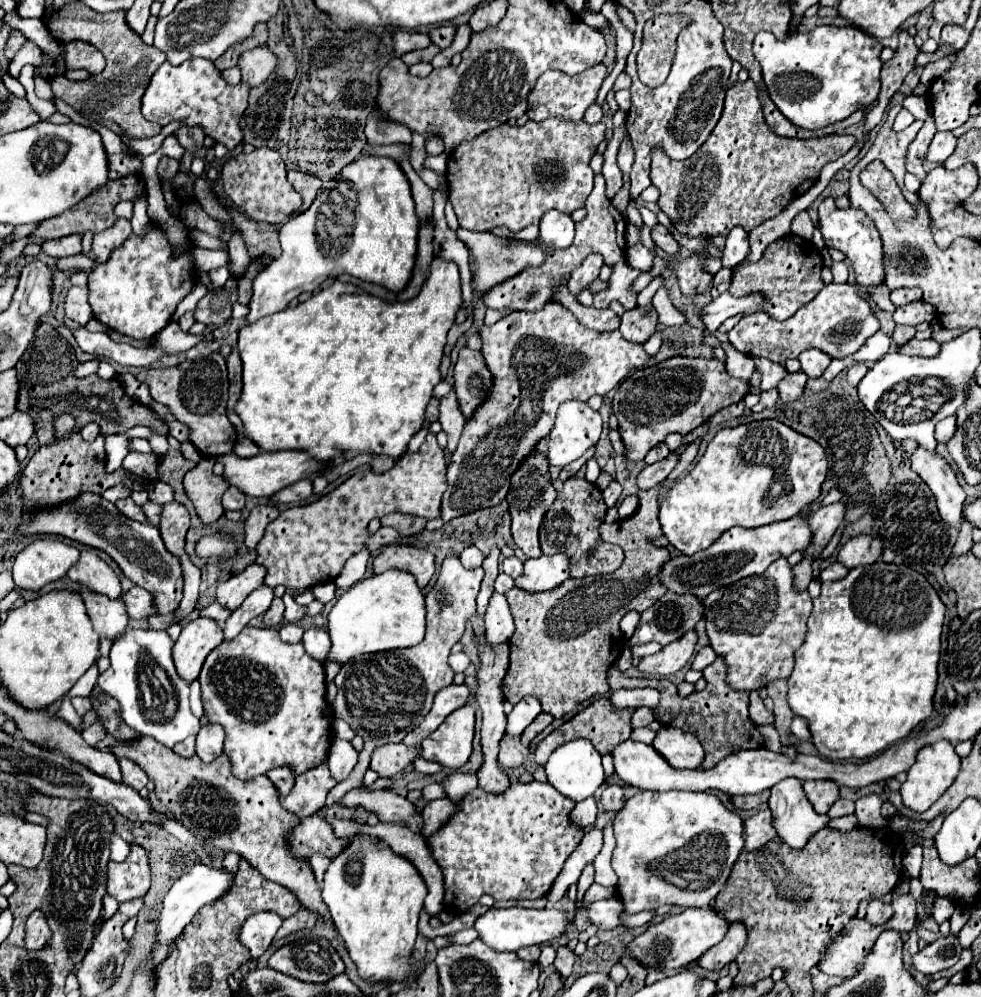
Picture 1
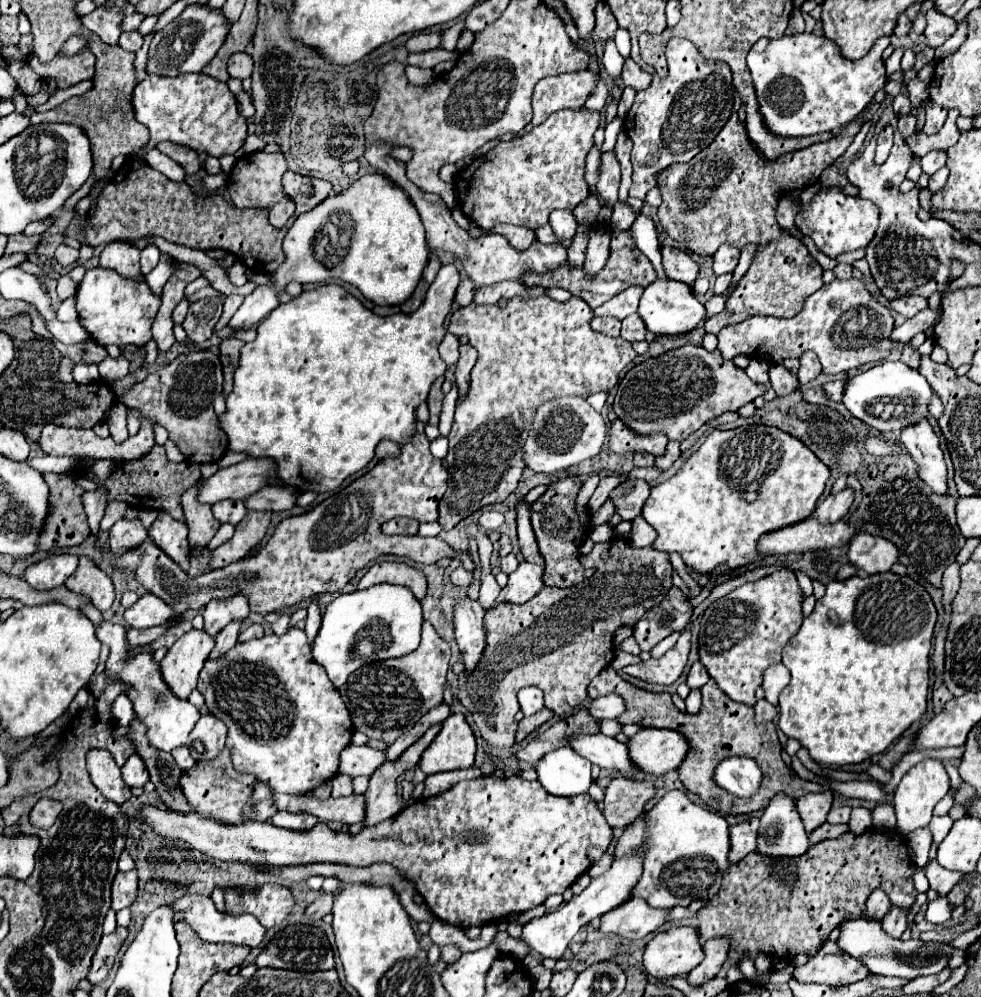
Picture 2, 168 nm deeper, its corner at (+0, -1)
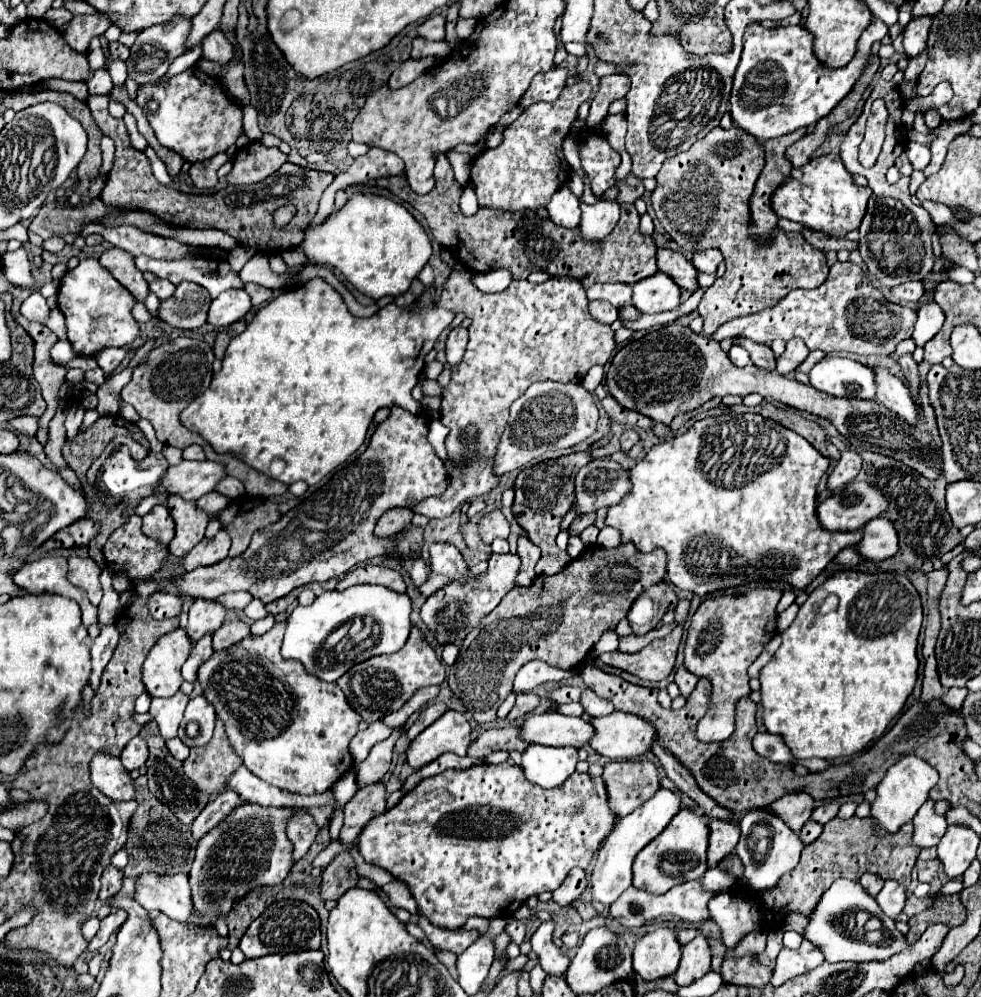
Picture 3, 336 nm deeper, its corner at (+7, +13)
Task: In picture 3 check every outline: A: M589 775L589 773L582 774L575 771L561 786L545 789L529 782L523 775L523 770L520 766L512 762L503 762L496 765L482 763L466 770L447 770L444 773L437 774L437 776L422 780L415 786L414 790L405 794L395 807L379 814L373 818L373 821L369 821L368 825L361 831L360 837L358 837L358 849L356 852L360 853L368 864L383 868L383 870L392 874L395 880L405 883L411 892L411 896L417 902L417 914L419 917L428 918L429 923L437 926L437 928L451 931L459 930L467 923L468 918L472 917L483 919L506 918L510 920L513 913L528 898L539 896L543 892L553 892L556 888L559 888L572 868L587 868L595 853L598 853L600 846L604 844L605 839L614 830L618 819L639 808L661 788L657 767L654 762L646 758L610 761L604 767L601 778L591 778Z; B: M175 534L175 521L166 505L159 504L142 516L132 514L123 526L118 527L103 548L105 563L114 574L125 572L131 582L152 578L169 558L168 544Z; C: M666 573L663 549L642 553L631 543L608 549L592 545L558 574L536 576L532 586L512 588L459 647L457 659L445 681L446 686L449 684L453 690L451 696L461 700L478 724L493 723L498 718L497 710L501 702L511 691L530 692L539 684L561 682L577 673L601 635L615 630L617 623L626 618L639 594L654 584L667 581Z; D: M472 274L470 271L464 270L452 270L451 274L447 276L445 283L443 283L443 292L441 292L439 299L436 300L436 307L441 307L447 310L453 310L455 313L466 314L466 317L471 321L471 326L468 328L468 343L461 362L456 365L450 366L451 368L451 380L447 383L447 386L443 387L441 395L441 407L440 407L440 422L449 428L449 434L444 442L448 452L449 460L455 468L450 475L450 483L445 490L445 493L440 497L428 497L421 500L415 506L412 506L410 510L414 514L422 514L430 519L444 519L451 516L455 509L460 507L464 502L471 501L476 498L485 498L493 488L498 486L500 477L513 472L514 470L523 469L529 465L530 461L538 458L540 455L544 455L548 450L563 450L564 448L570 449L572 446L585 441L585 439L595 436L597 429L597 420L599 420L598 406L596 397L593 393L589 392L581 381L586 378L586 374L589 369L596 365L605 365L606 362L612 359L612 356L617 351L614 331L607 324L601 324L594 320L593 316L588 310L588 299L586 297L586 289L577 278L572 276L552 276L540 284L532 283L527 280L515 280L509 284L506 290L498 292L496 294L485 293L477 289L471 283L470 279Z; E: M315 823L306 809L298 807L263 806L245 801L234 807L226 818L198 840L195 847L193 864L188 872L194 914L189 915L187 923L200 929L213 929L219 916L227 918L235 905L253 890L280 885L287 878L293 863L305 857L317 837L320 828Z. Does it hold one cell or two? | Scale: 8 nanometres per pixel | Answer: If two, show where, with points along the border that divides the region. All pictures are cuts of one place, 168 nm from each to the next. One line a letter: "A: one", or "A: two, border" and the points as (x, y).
A: two, border (602, 777), (606, 786), (609, 807), (619, 817)
B: two, border (141, 516), (140, 530), (142, 533), (167, 545)
C: two, border (577, 670), (561, 669), (550, 665), (542, 658), (534, 658), (516, 672), (512, 690)
D: two, border (579, 383), (535, 381), (509, 407), (504, 429), (492, 456), (492, 471), (499, 477)
E: two, border (298, 809), (285, 826), (285, 833), (290, 843), (290, 860), (292, 863)

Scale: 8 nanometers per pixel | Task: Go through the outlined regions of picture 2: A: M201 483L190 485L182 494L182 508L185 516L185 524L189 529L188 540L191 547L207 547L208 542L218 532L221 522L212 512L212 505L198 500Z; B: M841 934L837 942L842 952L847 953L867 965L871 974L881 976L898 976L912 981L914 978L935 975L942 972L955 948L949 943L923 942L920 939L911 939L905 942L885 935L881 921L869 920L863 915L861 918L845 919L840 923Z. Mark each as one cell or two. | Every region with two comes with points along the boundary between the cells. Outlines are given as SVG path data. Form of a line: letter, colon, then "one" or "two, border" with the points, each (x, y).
A: one
B: one

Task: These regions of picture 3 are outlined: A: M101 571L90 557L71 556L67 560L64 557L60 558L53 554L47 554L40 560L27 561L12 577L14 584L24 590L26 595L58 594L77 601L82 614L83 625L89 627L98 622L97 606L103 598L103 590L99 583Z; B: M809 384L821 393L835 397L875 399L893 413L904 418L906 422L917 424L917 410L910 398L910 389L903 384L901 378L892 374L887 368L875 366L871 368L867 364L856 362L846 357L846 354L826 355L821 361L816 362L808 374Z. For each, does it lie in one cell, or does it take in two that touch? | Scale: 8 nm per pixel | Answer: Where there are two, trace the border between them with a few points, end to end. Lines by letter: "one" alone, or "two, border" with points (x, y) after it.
A: two, border (68, 560), (66, 578), (73, 585), (79, 587), (96, 607)
B: two, border (872, 368), (875, 382), (874, 398)

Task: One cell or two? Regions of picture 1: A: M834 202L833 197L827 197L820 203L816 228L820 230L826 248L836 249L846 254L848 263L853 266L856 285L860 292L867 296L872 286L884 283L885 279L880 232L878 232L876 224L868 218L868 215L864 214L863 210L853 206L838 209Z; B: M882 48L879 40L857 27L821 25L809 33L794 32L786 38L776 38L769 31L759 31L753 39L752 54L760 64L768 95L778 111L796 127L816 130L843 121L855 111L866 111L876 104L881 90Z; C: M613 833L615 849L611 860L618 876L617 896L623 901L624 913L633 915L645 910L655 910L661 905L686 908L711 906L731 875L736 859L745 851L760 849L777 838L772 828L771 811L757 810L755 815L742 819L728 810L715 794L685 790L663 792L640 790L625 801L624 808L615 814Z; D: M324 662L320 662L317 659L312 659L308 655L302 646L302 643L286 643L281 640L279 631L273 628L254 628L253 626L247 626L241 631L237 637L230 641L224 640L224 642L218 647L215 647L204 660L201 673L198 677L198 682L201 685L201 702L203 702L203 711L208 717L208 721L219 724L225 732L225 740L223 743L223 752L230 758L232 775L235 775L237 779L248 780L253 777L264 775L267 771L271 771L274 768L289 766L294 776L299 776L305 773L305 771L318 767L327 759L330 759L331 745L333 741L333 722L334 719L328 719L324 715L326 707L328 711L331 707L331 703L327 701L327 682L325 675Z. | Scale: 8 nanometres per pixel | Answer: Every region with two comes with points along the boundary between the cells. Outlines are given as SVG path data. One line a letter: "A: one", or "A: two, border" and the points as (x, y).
A: one
B: one
C: two, border (743, 820), (743, 835), (743, 849)
D: one

